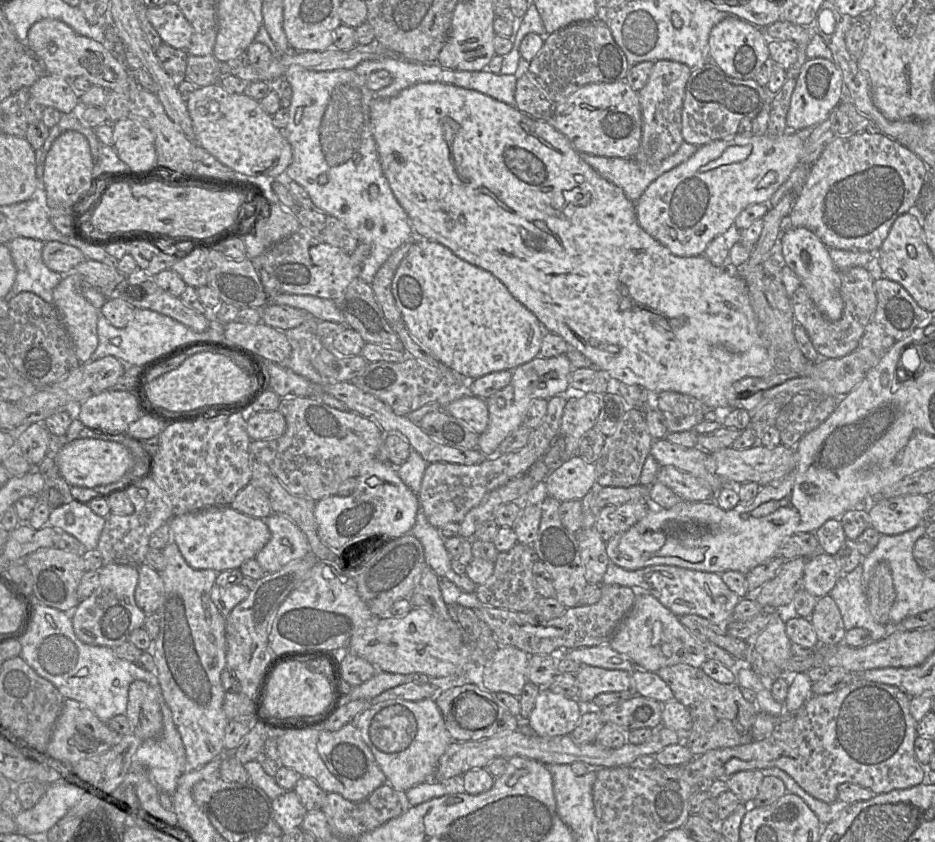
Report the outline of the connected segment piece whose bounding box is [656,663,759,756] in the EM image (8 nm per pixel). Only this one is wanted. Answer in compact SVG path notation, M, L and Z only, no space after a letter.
M683 663L663 667L656 674L670 687L674 698L691 714L692 728L682 736L682 741L694 756L700 756L710 750L754 742L752 729L759 710L757 705L745 700L737 683L719 683L709 677L702 668Z

